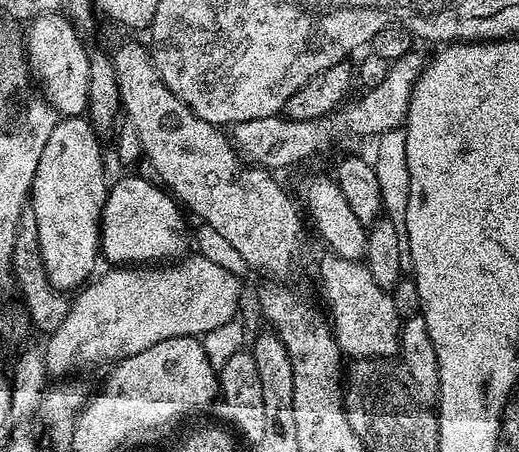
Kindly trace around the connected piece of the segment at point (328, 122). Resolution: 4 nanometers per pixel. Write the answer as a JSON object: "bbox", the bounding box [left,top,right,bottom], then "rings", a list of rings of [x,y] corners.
{"bbox":[232,51,424,171],"rings":[[[411,51],[391,64],[388,77],[380,87],[365,90],[363,97],[348,109],[343,108],[329,117],[321,117],[315,121],[293,121],[285,115],[248,120],[233,126],[232,144],[251,166],[267,171],[279,171],[278,169],[298,165],[322,152],[329,147],[330,140],[341,133],[350,132],[354,137],[377,138],[390,129],[399,128],[405,122],[412,91],[423,68],[424,57],[421,57],[418,51]]]}

